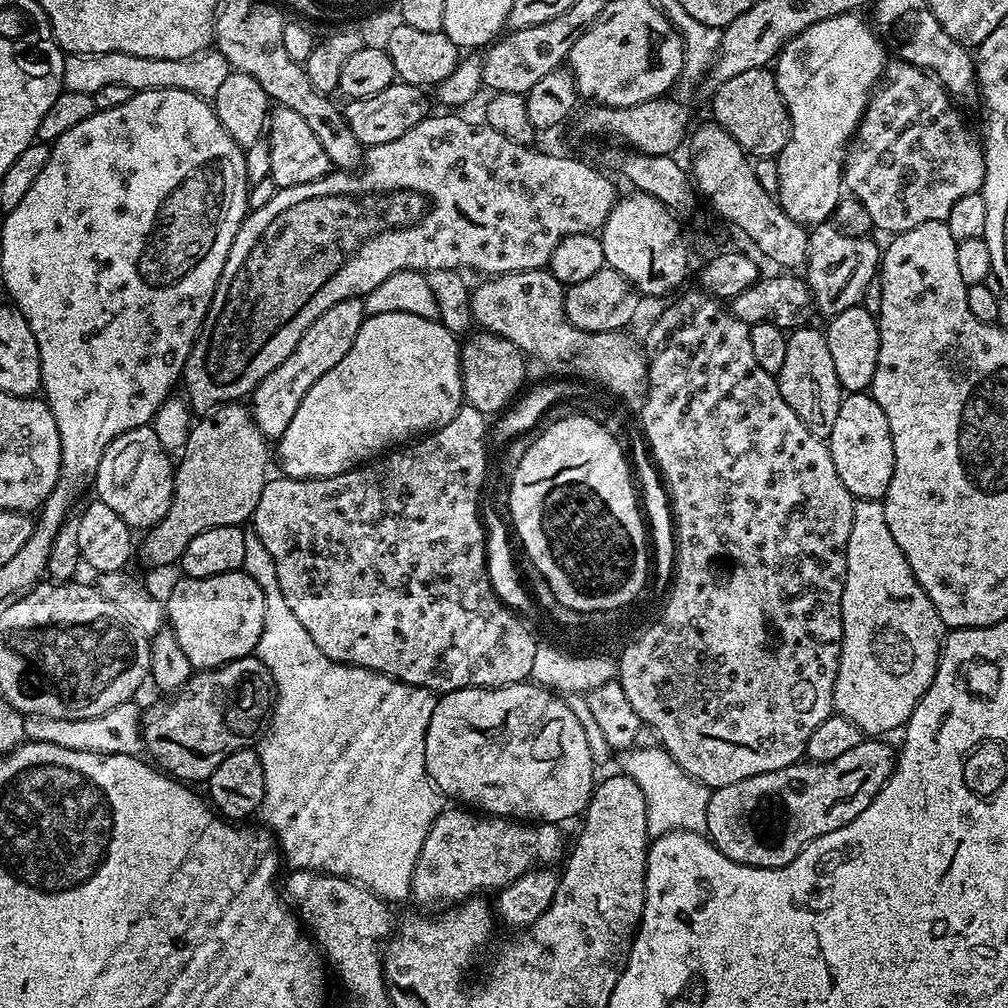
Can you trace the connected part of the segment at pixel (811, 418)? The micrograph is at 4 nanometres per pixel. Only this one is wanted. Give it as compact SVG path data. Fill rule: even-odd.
M813 326L794 328L788 332L786 359L778 377L780 393L786 398L786 406L802 418L802 426L810 434L826 438L834 430L834 421L838 419L838 406L842 399L842 389L838 382L838 373L830 359L830 346L827 335Z

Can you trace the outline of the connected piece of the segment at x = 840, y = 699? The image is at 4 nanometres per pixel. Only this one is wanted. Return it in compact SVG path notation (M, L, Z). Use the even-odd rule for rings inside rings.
M856 500L856 509L854 510L854 522L852 523L852 533L848 539L848 569L846 570L846 582L844 583L844 593L842 594L842 626L844 627L844 640L842 641L842 650L840 651L840 661L838 662L838 674L836 675L836 681L834 682L834 694L832 695L832 706L833 709L839 715L845 716L850 722L854 722L854 726L860 728L861 733L867 734L869 737L876 738L881 734L888 734L884 732L892 732L895 730L903 729L904 725L907 724L910 714L914 710L914 706L918 706L918 702L922 698L922 694L926 694L926 690L930 686L930 682L934 678L936 673L936 661L940 655L942 647L942 633L945 631L946 625L940 621L940 616L936 612L936 607L930 602L930 598L922 590L922 586L914 578L914 574L910 570L910 566L906 562L906 558L902 554L902 550L898 550L898 542L894 542L894 534L890 534L890 526L886 526L886 514L884 513L883 503L879 500Z

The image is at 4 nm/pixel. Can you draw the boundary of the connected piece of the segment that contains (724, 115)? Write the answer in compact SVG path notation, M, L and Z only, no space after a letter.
M768 68L742 70L742 74L734 74L730 82L722 82L722 86L715 88L711 95L711 119L720 124L722 130L726 130L726 134L730 134L730 138L734 138L734 142L738 142L738 146L742 146L742 150L748 153L749 157L775 158L779 156L792 133L792 123L786 102L776 85L775 75Z

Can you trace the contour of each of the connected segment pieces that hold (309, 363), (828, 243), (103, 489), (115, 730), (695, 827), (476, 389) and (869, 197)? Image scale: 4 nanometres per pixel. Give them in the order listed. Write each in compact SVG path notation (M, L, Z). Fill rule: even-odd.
M351 296L330 306L330 310L326 310L326 314L319 316L314 326L302 334L298 346L290 350L290 358L286 358L282 366L274 366L274 370L270 370L270 374L258 382L256 389L250 393L250 407L252 417L264 436L278 438L284 433L298 406L302 406L302 398L306 398L310 386L314 386L322 374L330 374L330 370L334 370L334 366L338 366L338 362L350 354L350 346L354 346L354 338L358 338L358 330L365 319L361 297Z
M825 222L817 224L808 233L808 258L806 261L806 279L808 289L812 295L812 303L815 311L831 318L842 314L842 310L850 310L861 303L860 300L868 292L868 287L873 287L880 271L881 245L876 245L868 236L847 236L840 228L835 228L835 223Z
M151 426L126 430L126 434L118 434L118 438L106 446L98 462L94 492L95 488L95 499L106 502L106 506L110 506L110 510L114 510L114 514L118 514L118 518L122 518L122 522L126 522L129 528L147 530L154 527L170 510L172 493L176 490L173 457L162 446L162 442L158 442L158 434L154 434Z
M127 700L94 718L59 720L49 716L30 716L25 722L25 734L29 740L54 742L54 746L66 746L66 750L90 750L98 754L126 754L140 756L145 751L142 731L142 708Z
M637 748L625 751L619 758L619 771L631 778L646 800L646 826L649 837L664 836L667 832L707 833L708 823L704 813L702 798L709 795L710 789L702 782L690 778L665 748Z
M476 330L476 333L460 345L460 373L462 374L462 390L467 404L474 410L483 412L492 418L508 408L525 387L524 379L528 376L528 364L523 350L514 346L493 332Z
M903 62L889 63L884 69L884 75L879 84L872 89L868 97L868 105L864 111L864 116L860 119L860 125L856 127L856 135L853 136L851 144L848 145L844 153L844 182L843 187L848 188L856 195L858 203L864 207L866 215L872 219L872 224L876 228L881 228L887 234L914 230L914 226L922 226L922 222L934 222L935 220L947 221L950 210L954 207L954 202L958 198L963 198L966 194L980 192L984 187L984 150L979 139L972 137L970 129L964 125L961 109L957 107L946 89L941 86L935 76L925 72L923 68L906 64Z

